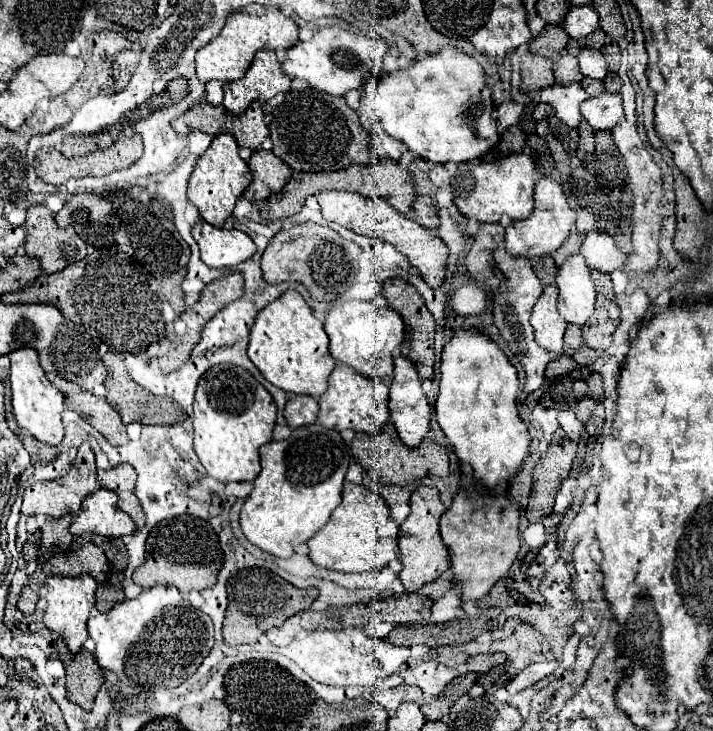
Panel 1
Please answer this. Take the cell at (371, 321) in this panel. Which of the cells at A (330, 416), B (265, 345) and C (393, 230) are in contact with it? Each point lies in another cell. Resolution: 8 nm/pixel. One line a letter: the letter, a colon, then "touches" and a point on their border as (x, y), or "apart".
A: touches (362, 373)
B: touches (328, 342)
C: apart

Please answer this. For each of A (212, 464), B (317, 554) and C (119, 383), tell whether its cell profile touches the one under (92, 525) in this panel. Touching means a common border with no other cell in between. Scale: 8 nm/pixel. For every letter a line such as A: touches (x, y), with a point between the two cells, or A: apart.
A: apart
B: apart
C: apart

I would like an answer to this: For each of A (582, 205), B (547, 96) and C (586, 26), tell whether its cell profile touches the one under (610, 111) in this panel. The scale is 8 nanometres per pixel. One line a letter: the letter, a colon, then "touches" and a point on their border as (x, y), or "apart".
A: touches (587, 123)
B: touches (580, 104)
C: apart

